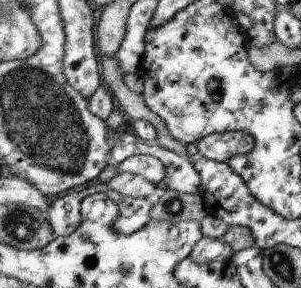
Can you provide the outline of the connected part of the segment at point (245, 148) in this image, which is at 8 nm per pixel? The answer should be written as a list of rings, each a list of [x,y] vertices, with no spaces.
[[[233,131],[213,133],[199,140],[198,152],[209,160],[227,163],[237,155],[246,155],[253,150],[255,139],[248,132]]]

